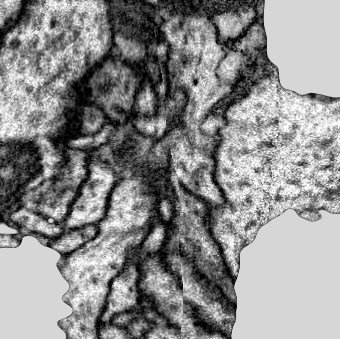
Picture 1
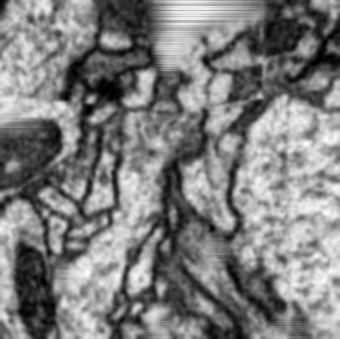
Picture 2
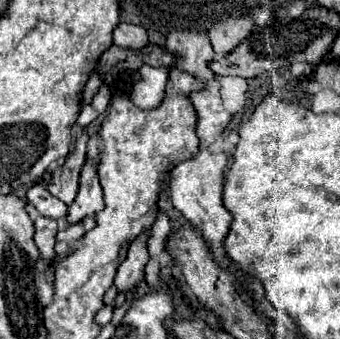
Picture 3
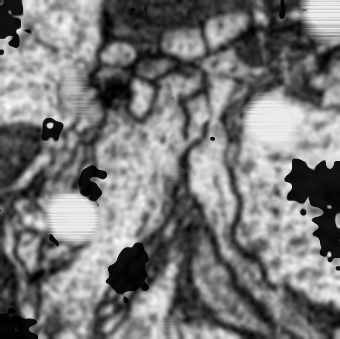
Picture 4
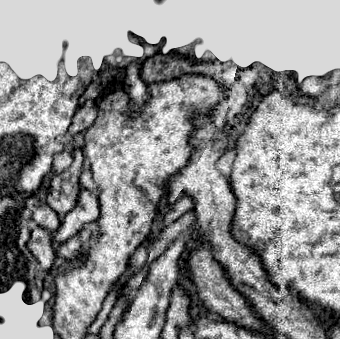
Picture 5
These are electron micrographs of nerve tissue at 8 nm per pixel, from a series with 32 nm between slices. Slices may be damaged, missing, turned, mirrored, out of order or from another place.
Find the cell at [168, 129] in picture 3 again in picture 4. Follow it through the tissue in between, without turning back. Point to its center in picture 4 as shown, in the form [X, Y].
[134, 165]

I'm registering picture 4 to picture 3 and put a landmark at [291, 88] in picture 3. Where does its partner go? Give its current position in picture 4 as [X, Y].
[301, 79]

